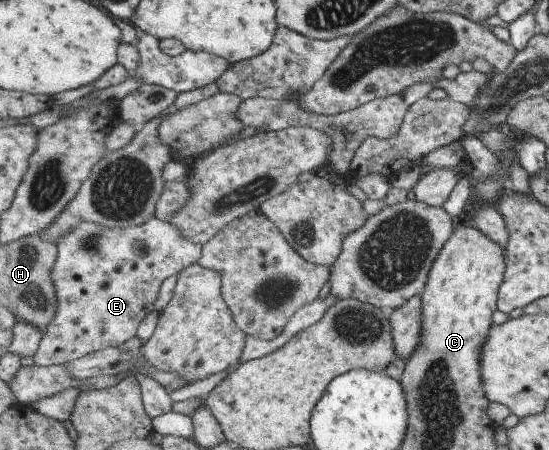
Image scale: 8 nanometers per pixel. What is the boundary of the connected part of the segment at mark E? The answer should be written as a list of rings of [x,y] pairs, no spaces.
[[[158,217],[124,229],[82,222],[58,247],[53,278],[59,308],[34,357],[38,366],[68,364],[134,339],[140,323],[155,310],[162,282],[202,259],[202,244],[187,240]]]

